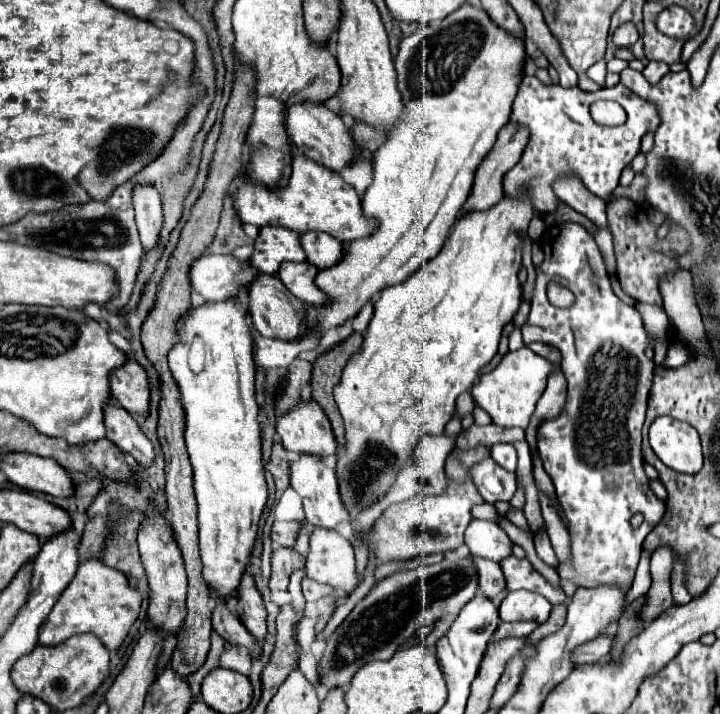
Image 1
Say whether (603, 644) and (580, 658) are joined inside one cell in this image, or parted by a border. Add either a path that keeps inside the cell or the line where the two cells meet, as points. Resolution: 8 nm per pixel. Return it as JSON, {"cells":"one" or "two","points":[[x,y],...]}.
{"cells":"one","points":[[588,657]]}

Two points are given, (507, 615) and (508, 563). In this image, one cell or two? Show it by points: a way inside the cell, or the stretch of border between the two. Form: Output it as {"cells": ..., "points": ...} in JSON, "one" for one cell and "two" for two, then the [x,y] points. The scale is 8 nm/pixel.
{"cells":"two","points":[[508,591],[528,590],[531,592],[536,592],[537,594],[540,594],[541,596],[547,598],[547,600],[552,605]]}

